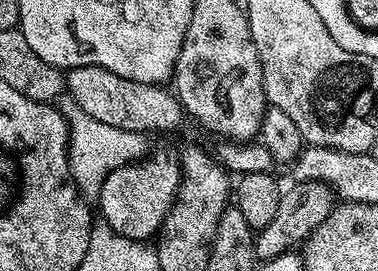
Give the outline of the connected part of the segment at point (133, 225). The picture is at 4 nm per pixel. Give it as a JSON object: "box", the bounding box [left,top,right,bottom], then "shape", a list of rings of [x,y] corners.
{"box":[96,151,180,242],"shape":[[[155,151],[141,160],[112,170],[96,197],[103,222],[108,223],[120,236],[140,242],[151,240],[159,232],[180,187],[179,158],[173,152]]]}

